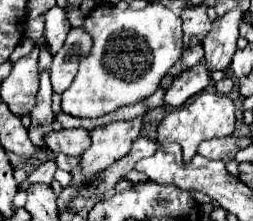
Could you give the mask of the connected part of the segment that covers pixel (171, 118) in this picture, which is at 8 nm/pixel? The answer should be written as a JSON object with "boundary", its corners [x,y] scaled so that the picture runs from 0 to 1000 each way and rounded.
{"boundary":[[[791,416],[751,462],[735,462],[719,489],[672,507],[625,570],[625,643],[704,643],[727,688],[727,733],[751,733],[775,706],[775,670],[814,624],[862,624],[862,615],[909,615],[925,597],[933,516],[925,471],[901,434],[854,425],[854,416]]]}

